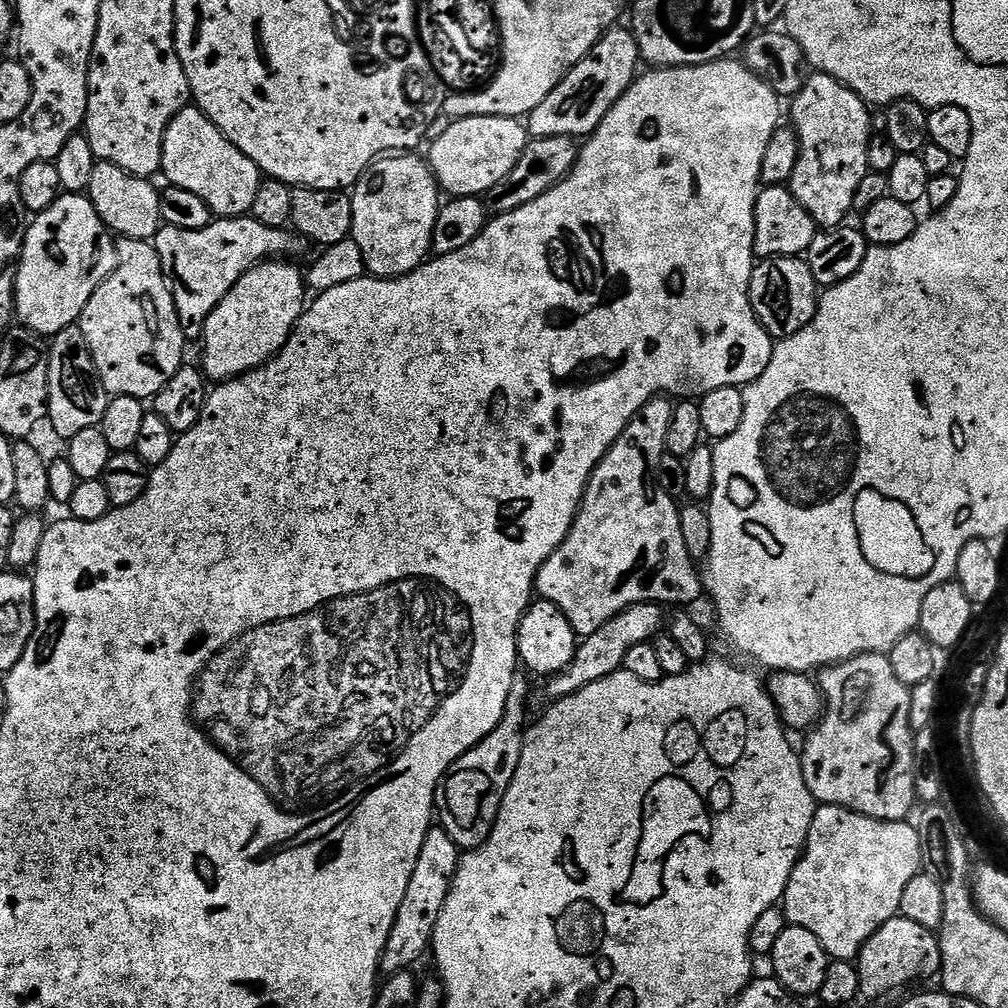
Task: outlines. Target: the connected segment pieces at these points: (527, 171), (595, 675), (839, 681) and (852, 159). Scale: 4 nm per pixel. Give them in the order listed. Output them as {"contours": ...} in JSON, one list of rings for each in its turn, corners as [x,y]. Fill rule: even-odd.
{"contours":[[[[571,136],[529,139],[528,145],[522,150],[522,158],[514,162],[514,170],[510,170],[510,174],[506,174],[506,178],[502,178],[498,186],[484,193],[482,199],[485,208],[493,217],[498,217],[510,214],[510,210],[518,210],[518,206],[526,206],[526,202],[534,202],[534,198],[542,198],[542,194],[558,186],[558,182],[571,174],[577,155],[578,144]]],[[[635,604],[622,614],[615,616],[610,622],[606,622],[602,630],[583,637],[579,641],[571,666],[565,672],[560,672],[547,681],[548,692],[552,698],[569,696],[571,692],[576,692],[579,688],[590,686],[590,682],[598,682],[598,678],[606,678],[610,674],[621,671],[626,653],[633,646],[649,643],[665,627],[666,616],[664,618],[660,612],[663,611],[658,604]]],[[[863,652],[849,660],[843,660],[840,664],[834,664],[819,673],[818,683],[820,691],[826,701],[826,711],[823,720],[807,733],[804,748],[802,747],[802,774],[806,778],[806,786],[810,786],[810,794],[816,800],[817,805],[833,804],[839,808],[848,808],[863,816],[869,816],[875,820],[903,820],[909,819],[912,807],[917,807],[916,779],[914,778],[914,750],[912,741],[914,733],[910,726],[910,698],[912,693],[902,682],[898,682],[894,674],[894,666],[890,666],[890,658],[882,652]]],[[[812,74],[805,79],[802,90],[798,95],[791,97],[792,120],[791,127],[796,129],[796,137],[800,143],[798,162],[794,166],[794,174],[790,181],[790,190],[794,198],[814,218],[814,222],[821,229],[839,228],[852,212],[854,194],[862,178],[869,172],[866,162],[866,150],[874,135],[871,126],[869,105],[854,90],[850,90],[833,76]]]]}

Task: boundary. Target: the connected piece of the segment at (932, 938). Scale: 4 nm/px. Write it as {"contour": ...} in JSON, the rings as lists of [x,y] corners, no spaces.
{"contour":[[[897,915],[886,926],[882,926],[862,946],[855,961],[860,979],[860,994],[866,1001],[880,1000],[915,980],[928,980],[940,974],[940,938],[933,929],[918,926],[910,918]]]}

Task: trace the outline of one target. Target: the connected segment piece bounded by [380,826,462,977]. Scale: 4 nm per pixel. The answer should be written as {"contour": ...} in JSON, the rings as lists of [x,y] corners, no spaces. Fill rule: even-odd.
{"contour":[[[429,828],[426,842],[422,842],[422,854],[418,854],[418,866],[414,866],[414,878],[410,878],[410,886],[406,886],[406,898],[402,898],[402,906],[398,906],[398,918],[394,918],[390,938],[380,955],[380,970],[385,977],[409,971],[411,964],[418,963],[424,952],[426,956],[431,949],[434,926],[438,926],[438,914],[442,914],[442,906],[446,906],[446,894],[450,894],[461,855],[461,849],[443,828]]]}

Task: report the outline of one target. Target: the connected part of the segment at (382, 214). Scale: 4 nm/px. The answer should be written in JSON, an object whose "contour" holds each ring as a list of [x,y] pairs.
{"contour":[[[388,154],[383,158],[370,165],[368,169],[360,175],[360,180],[351,189],[350,195],[352,197],[352,205],[354,206],[354,222],[352,223],[351,238],[358,244],[362,250],[362,258],[364,259],[364,267],[371,275],[377,278],[395,278],[404,276],[408,272],[414,271],[420,267],[425,260],[429,259],[432,252],[432,231],[436,225],[436,219],[440,213],[440,205],[442,203],[442,189],[436,182],[436,176],[432,173],[432,165],[428,163],[427,159],[421,158],[420,160],[416,154]]]}

